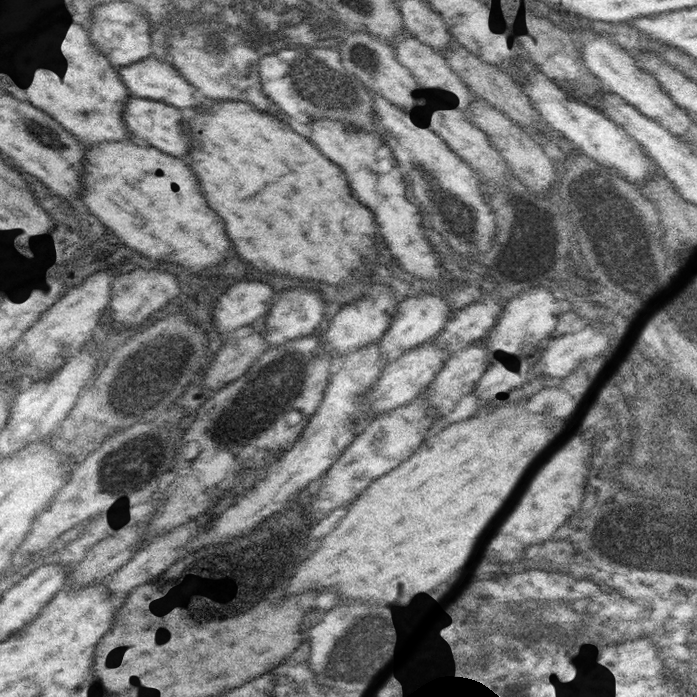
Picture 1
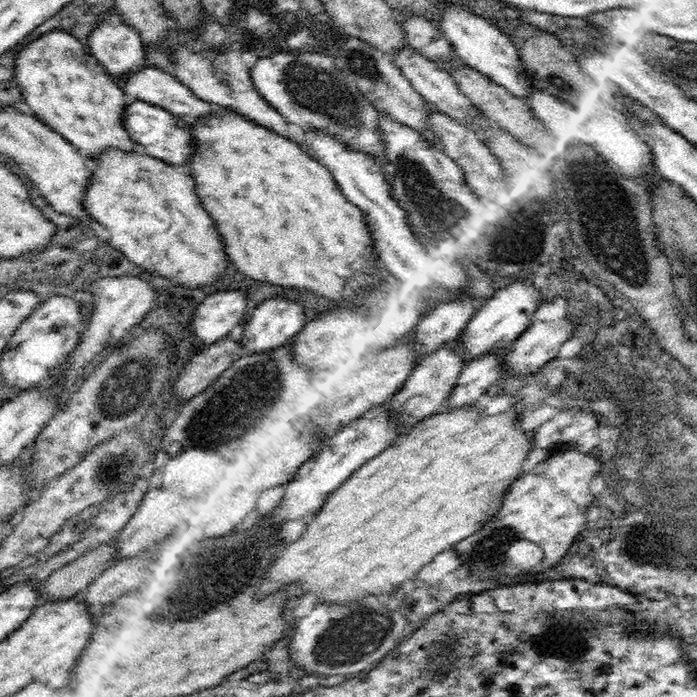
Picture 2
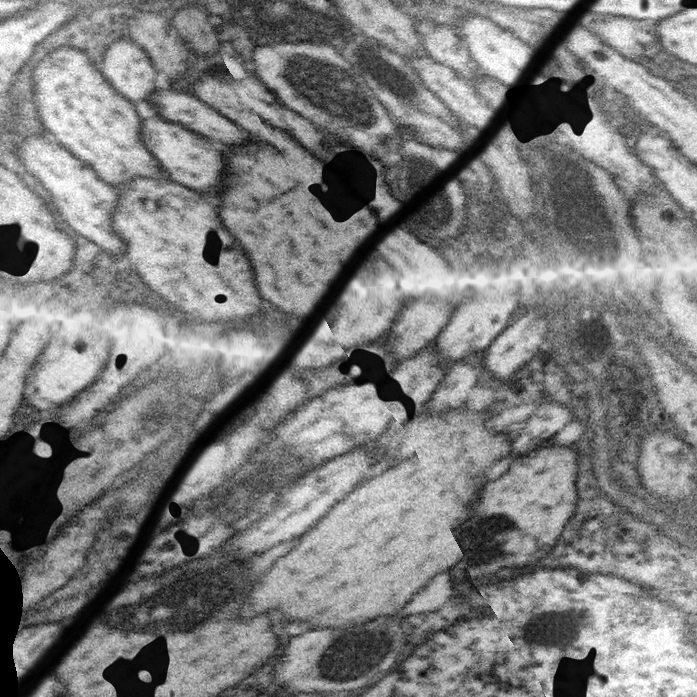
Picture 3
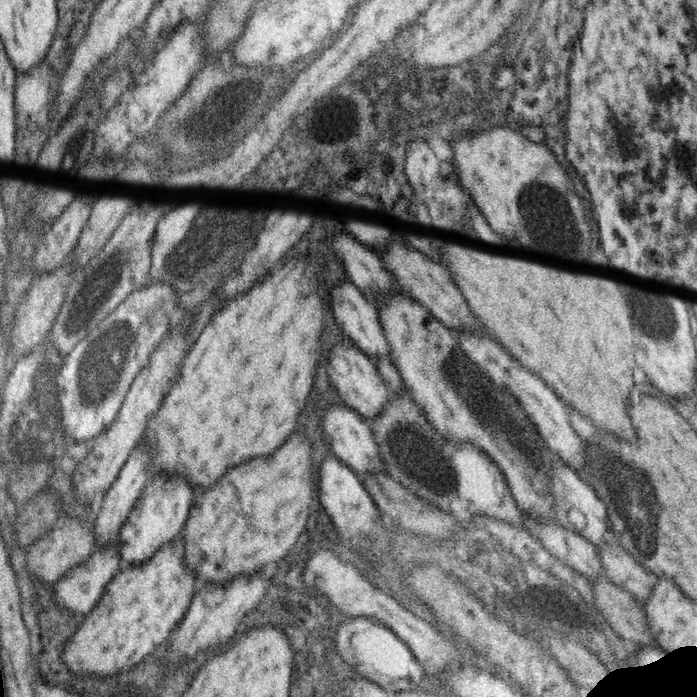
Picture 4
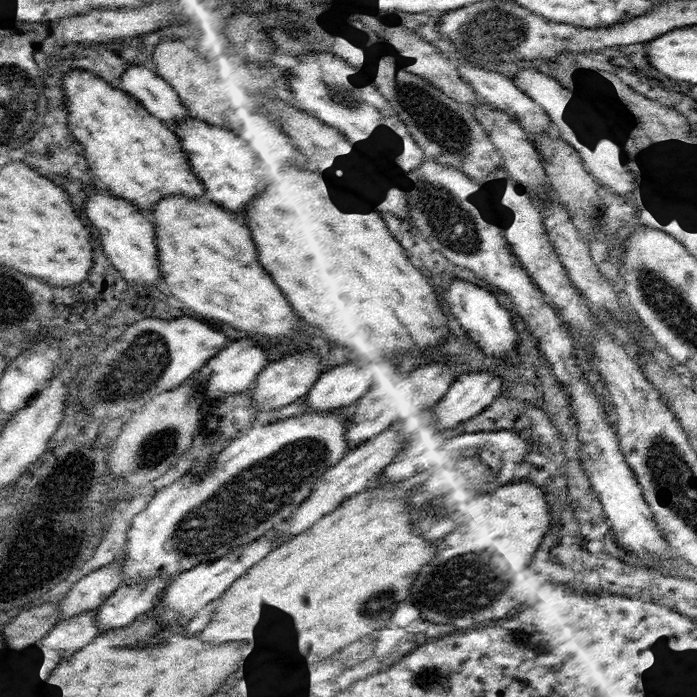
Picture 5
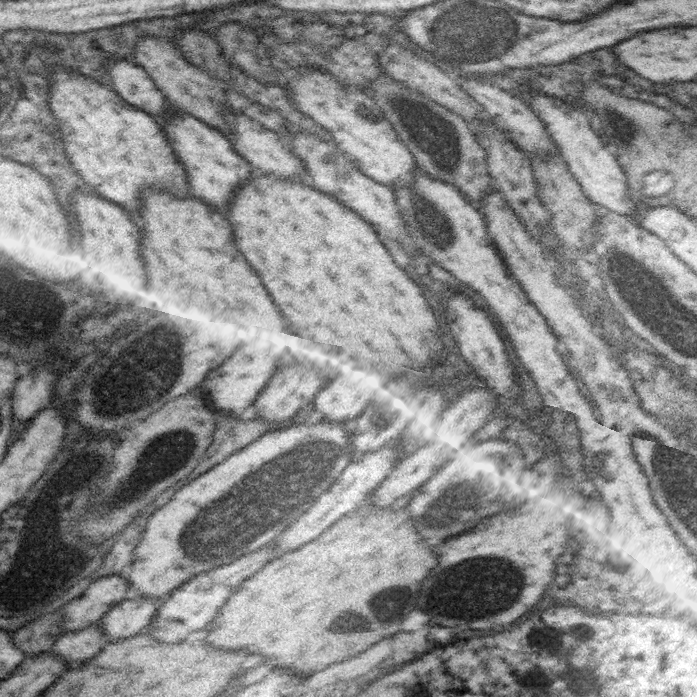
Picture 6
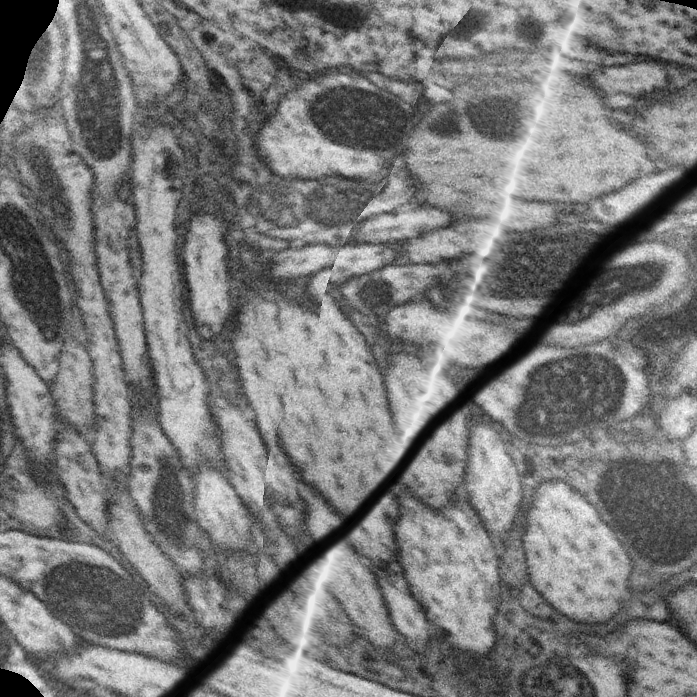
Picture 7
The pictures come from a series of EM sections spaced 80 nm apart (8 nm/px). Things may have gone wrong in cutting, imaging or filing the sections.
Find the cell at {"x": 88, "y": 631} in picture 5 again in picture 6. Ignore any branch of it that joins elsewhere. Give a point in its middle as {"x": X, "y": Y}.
{"x": 76, "y": 648}

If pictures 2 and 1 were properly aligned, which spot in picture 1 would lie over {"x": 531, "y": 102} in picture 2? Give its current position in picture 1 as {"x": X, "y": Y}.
{"x": 546, "y": 105}

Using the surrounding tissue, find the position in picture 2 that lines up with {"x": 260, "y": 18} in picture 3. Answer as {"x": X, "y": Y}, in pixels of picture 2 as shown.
{"x": 265, "y": 33}

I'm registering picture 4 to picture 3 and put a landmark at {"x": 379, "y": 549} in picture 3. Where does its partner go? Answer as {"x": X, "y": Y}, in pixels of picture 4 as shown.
{"x": 541, "y": 293}

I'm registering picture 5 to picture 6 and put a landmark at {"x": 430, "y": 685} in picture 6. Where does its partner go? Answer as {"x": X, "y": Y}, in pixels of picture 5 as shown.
{"x": 412, "y": 685}

